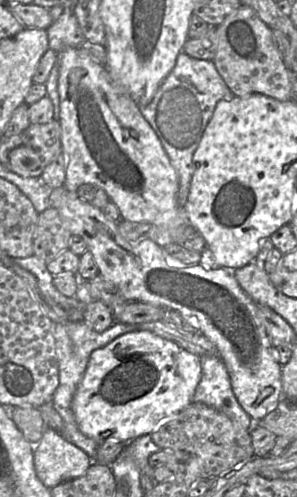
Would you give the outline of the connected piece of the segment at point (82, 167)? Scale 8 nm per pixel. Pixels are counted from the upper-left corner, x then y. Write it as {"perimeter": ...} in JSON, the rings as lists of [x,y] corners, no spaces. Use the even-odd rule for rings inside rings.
{"perimeter":[[[69,47],[58,53],[59,118],[61,148],[66,161],[63,186],[77,192],[83,184],[103,189],[118,207],[121,218],[131,222],[148,222],[162,227],[186,223],[184,207],[179,203],[179,181],[175,169],[158,137],[141,115],[139,107],[118,87],[104,65],[97,63],[81,47]]]}

